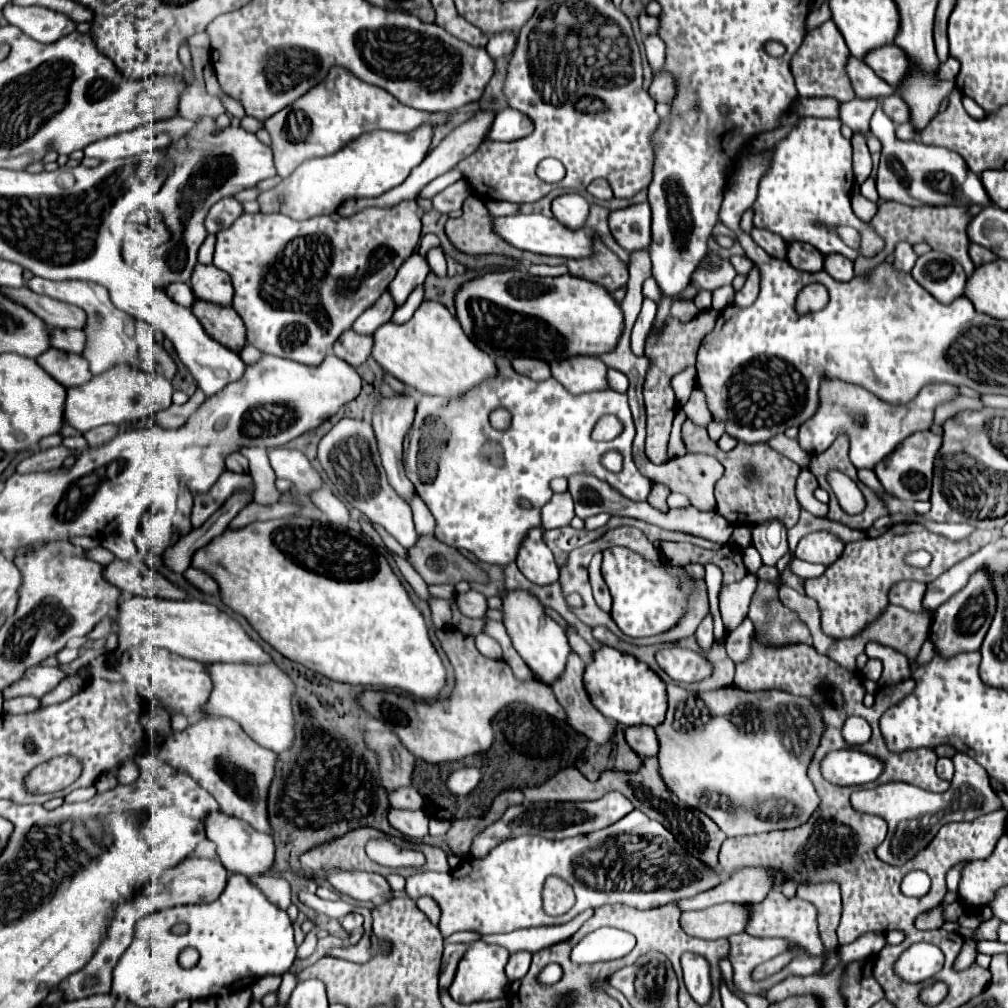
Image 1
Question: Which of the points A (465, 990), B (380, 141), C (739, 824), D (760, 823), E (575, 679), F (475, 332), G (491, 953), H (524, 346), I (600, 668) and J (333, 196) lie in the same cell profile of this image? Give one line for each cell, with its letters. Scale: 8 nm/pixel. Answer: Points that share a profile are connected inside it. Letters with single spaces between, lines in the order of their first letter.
A G
B J
C D
E
F H
I

